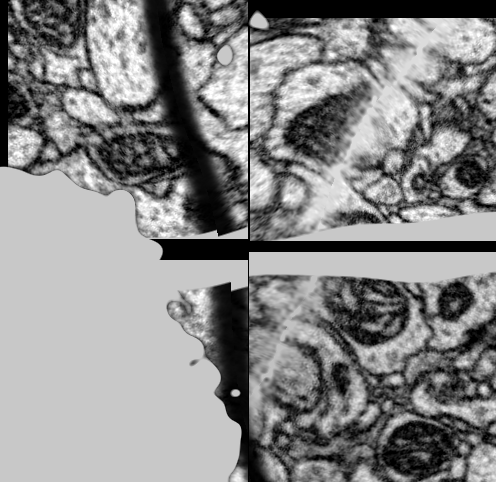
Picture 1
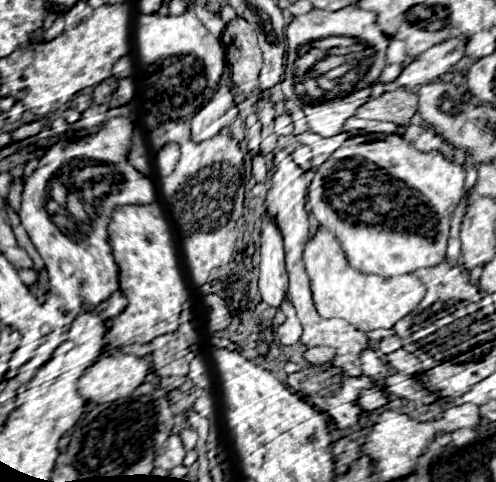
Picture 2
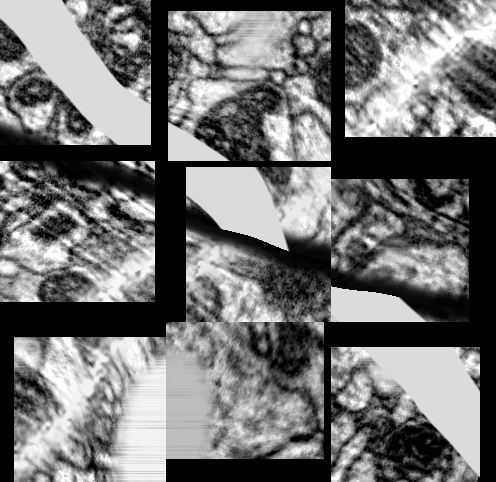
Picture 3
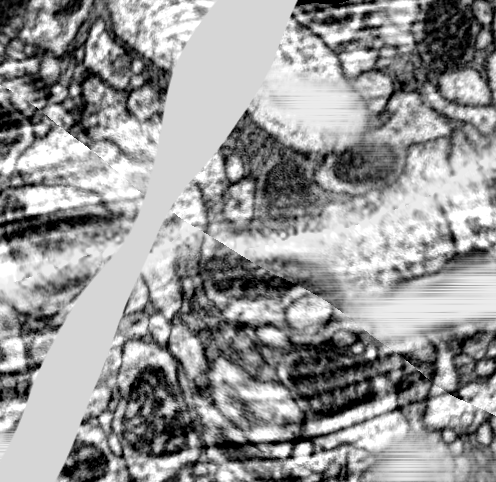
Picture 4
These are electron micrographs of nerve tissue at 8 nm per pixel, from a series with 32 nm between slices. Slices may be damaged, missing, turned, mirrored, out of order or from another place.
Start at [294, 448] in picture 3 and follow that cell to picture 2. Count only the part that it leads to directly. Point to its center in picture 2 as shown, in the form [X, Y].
[116, 303]

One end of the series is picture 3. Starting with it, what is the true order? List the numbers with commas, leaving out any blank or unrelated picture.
3, 4, 2, 1

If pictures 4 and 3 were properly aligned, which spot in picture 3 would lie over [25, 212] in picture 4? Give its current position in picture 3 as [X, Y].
[265, 112]

